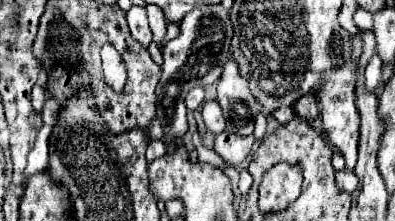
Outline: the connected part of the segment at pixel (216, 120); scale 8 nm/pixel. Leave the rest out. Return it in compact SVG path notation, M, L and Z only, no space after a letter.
M204 102L202 118L204 118L204 124L206 124L208 132L220 134L224 130L224 122L226 120L222 116L222 110L220 110L220 104L218 102Z

